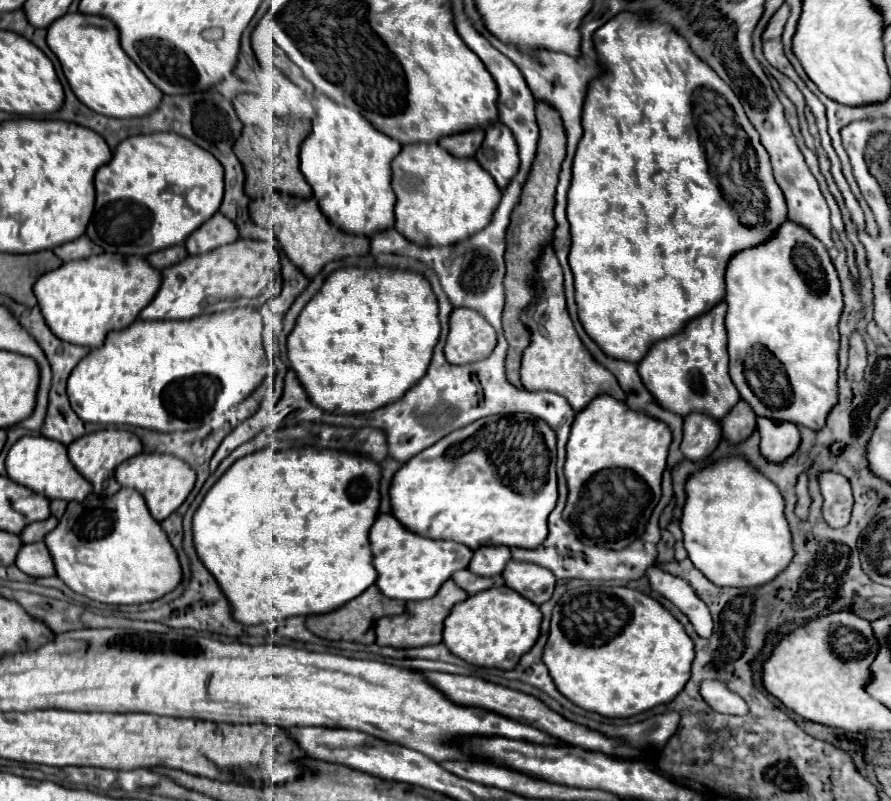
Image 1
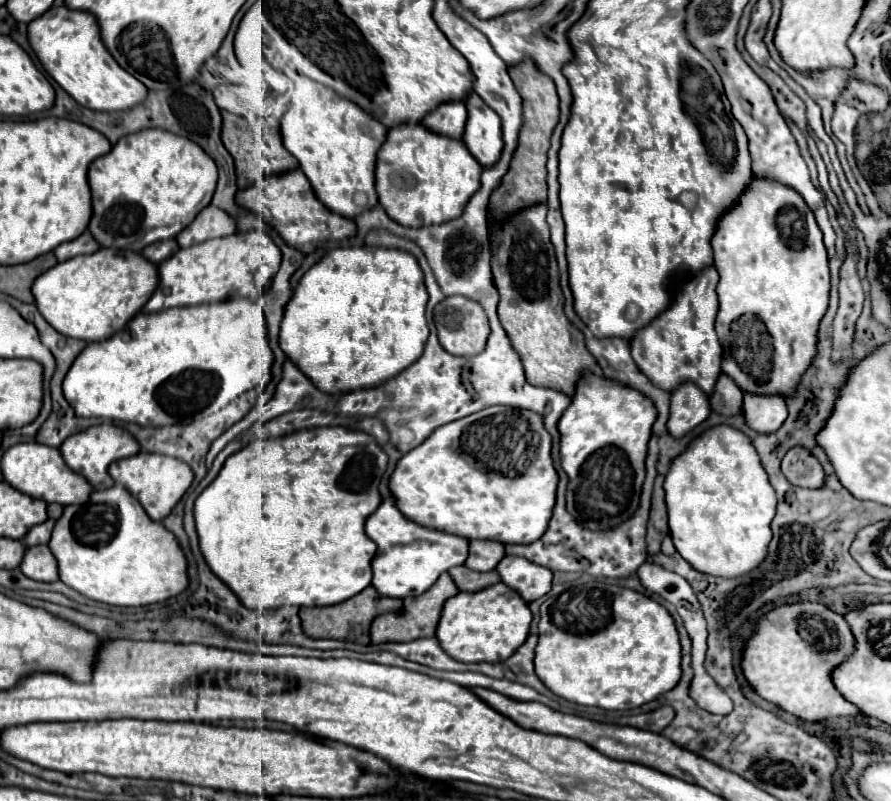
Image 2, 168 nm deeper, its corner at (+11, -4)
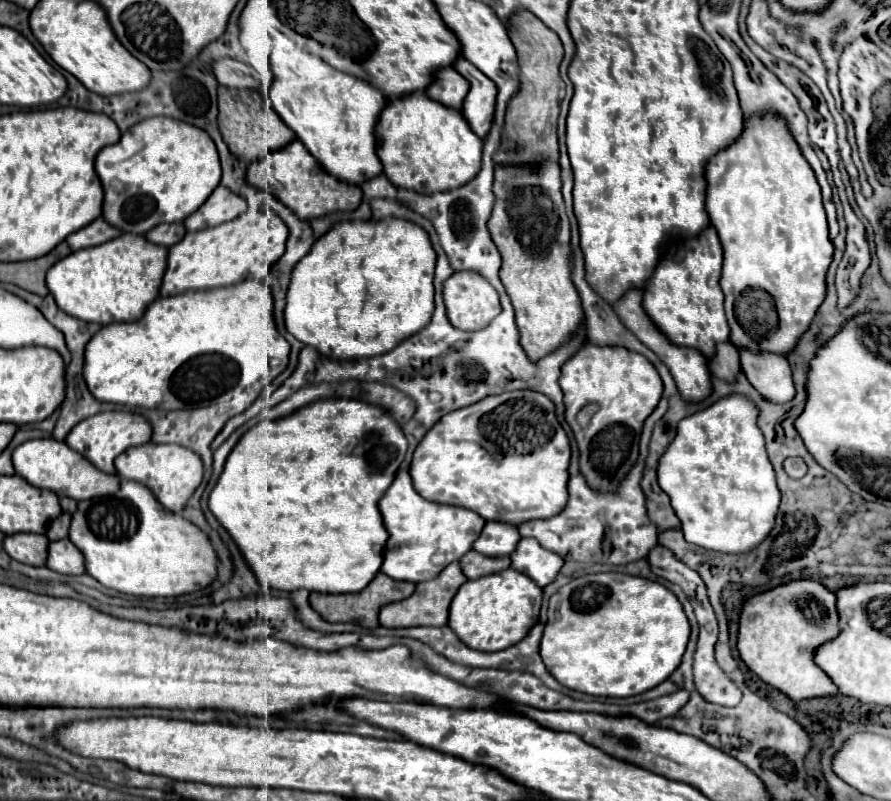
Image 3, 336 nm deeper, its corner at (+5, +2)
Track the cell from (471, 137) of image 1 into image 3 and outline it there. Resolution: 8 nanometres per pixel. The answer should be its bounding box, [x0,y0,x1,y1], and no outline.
[427,69,469,109]

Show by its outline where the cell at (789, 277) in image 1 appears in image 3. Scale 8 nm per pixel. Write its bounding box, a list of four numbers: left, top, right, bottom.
[705,113,833,355]

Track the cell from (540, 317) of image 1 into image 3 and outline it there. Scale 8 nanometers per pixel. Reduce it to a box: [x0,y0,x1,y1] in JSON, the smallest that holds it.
[489,159,583,361]

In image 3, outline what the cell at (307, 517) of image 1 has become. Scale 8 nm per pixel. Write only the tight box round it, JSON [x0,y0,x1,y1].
[209,397,407,593]

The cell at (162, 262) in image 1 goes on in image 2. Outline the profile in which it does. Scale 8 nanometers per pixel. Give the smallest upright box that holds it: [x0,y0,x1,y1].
[143,239,177,265]

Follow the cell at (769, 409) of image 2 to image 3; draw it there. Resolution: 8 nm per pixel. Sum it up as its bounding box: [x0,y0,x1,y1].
[741,351,795,403]

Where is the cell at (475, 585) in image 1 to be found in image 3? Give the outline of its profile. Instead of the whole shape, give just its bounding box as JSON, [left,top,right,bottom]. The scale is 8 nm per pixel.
[461,549,511,579]

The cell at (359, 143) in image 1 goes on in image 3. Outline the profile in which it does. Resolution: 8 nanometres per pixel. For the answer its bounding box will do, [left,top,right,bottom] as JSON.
[269,33,385,185]

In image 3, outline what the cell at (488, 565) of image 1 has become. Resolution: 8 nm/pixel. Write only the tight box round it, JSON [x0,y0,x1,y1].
[473,521,519,557]

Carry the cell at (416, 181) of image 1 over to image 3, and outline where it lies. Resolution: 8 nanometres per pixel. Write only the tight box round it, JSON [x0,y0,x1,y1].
[375,91,483,193]

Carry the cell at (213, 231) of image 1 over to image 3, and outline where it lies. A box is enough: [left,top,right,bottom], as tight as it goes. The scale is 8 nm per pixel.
[185,185,247,231]

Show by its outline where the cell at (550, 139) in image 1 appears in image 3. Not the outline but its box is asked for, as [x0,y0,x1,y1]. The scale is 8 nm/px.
[493,9,565,165]

